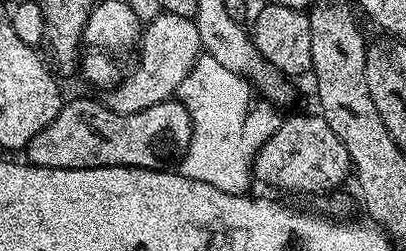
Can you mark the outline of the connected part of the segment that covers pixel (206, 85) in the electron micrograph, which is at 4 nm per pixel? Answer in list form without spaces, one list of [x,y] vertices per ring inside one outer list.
[[[206,54],[200,55],[193,70],[185,74],[177,98],[185,110],[189,110],[190,122],[193,123],[193,134],[186,154],[180,157],[178,171],[230,196],[246,195],[253,184],[255,155],[279,129],[281,115],[275,109],[278,107],[272,101],[260,98],[251,81],[233,74],[233,70],[225,70],[217,58]]]

